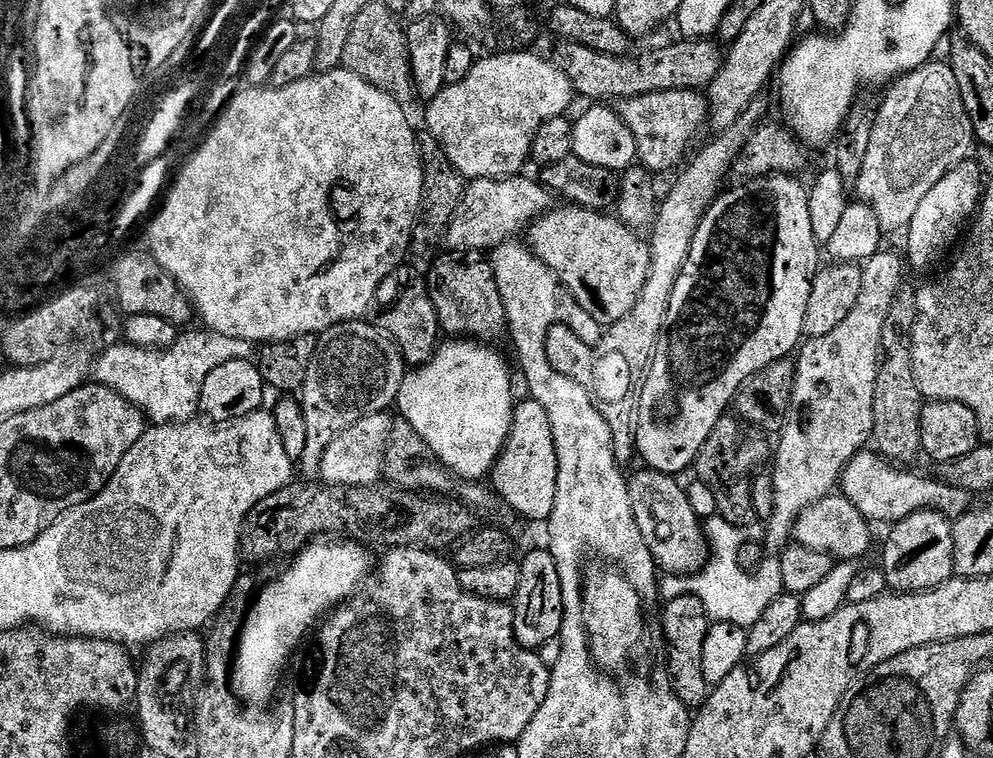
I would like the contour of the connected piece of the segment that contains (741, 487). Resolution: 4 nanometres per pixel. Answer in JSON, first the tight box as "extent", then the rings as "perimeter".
{"extent":[695,414,770,526],"perimeter":[[[726,414],[720,419],[718,426],[714,426],[710,438],[706,438],[700,455],[696,457],[695,475],[703,484],[710,486],[710,490],[714,490],[714,498],[718,498],[718,516],[719,519],[724,519],[725,525],[731,526],[735,520],[758,518],[752,501],[752,478],[758,470],[765,467],[764,459],[767,456],[769,459],[770,444],[768,448],[767,438],[769,439],[761,429],[753,428],[751,424],[737,418],[735,415]]]}

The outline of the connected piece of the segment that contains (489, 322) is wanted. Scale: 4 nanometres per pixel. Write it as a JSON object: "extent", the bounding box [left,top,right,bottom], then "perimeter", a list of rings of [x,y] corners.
{"extent":[426,250,508,342],"perimeter":[[[448,250],[431,265],[432,273],[426,279],[426,287],[434,302],[434,310],[440,319],[441,329],[452,338],[475,338],[480,342],[492,342],[508,330],[506,306],[495,281],[491,259],[484,252],[458,252]]]}

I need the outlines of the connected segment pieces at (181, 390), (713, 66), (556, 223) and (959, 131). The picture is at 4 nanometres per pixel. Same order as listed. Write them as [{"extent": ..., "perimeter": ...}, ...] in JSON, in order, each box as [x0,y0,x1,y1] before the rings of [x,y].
[{"extent":[94,330,254,425],"perimeter":[[[199,330],[177,335],[171,348],[139,348],[127,342],[116,342],[94,360],[95,383],[114,390],[144,413],[153,425],[182,424],[200,412],[202,386],[211,372],[226,362],[252,360],[254,345],[249,340],[226,338],[226,334]]]},{"extent":[554,38,725,102],"perimeter":[[[712,38],[681,39],[679,43],[668,44],[665,48],[652,48],[642,53],[637,60],[628,60],[610,54],[598,54],[581,44],[565,41],[559,45],[554,62],[571,78],[573,89],[579,95],[581,92],[588,102],[620,102],[651,92],[707,89],[724,65],[725,53],[722,48],[720,52],[721,45]]]},{"extent":[527,206,652,327],"perimeter":[[[573,206],[553,207],[527,229],[527,247],[554,270],[568,292],[598,324],[604,327],[631,315],[650,274],[652,250],[612,214]]]},{"extent":[854,62,973,234],"perimeter":[[[929,62],[907,73],[891,85],[888,97],[878,104],[870,146],[867,147],[865,162],[862,164],[861,176],[854,185],[859,203],[869,204],[878,214],[878,222],[885,233],[892,234],[907,229],[914,218],[922,198],[942,182],[942,178],[950,170],[964,163],[973,155],[972,123],[970,114],[966,114],[966,106],[962,102],[962,94],[958,90],[958,78],[951,63],[936,64]]]}]

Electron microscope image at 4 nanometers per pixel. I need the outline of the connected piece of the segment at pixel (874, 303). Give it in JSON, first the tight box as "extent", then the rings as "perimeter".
{"extent":[771,250,906,514],"perimeter":[[[881,250],[872,256],[863,265],[864,277],[862,278],[862,294],[858,294],[858,302],[854,302],[854,310],[850,310],[850,314],[846,318],[846,322],[842,322],[842,326],[838,326],[838,330],[830,330],[830,334],[825,336],[814,336],[805,339],[799,345],[798,355],[795,357],[796,362],[796,381],[792,387],[792,408],[788,411],[788,421],[784,423],[782,431],[779,433],[780,445],[775,445],[774,460],[776,456],[776,468],[771,469],[774,478],[774,490],[776,491],[776,511],[792,512],[791,514],[799,514],[812,504],[816,504],[822,498],[833,495],[837,491],[840,477],[844,474],[844,467],[852,461],[859,452],[865,447],[864,444],[873,439],[872,431],[874,430],[874,398],[876,397],[876,379],[882,367],[882,345],[885,343],[884,329],[889,327],[892,312],[892,303],[896,300],[896,295],[900,292],[900,283],[904,280],[904,264],[906,268],[906,260],[903,255],[900,256],[896,252],[887,252]]]}

